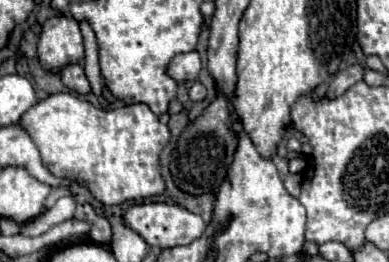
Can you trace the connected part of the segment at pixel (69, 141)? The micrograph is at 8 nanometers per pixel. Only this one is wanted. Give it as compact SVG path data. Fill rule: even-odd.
M59 92L29 108L29 112L25 112L25 116L21 118L21 126L37 144L41 160L53 176L69 178L77 184L87 186L93 198L97 198L103 206L117 206L127 200L143 200L165 192L165 180L161 174L161 152L169 144L171 132L165 124L159 122L159 118L149 110L147 104L129 104L115 110L101 110L75 94Z

